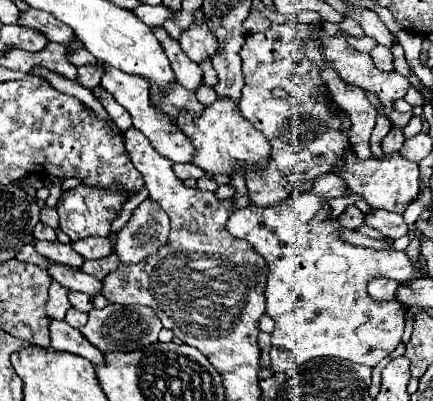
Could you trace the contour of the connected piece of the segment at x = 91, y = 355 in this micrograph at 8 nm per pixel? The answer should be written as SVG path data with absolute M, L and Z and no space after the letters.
M50 321L50 345L58 351L82 355L88 361L92 361L92 365L104 363L102 351L98 351L98 347L94 347L88 339L84 339L84 335L78 329L70 327L66 321Z

